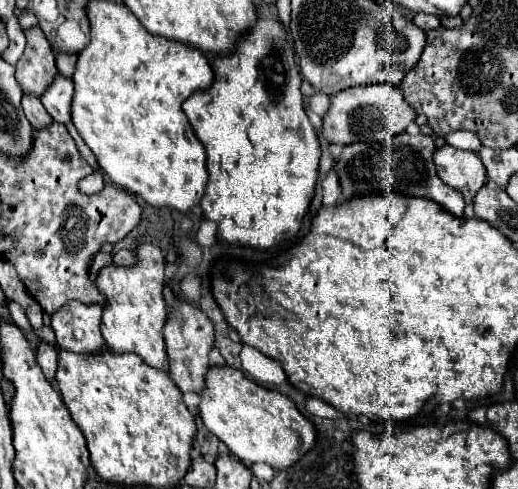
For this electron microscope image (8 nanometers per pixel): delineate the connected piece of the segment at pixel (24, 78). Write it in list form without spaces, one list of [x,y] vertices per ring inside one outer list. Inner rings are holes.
[[[40,26],[28,28],[24,34],[28,44],[16,64],[16,80],[22,86],[24,94],[42,96],[58,72],[54,66],[54,52]]]

